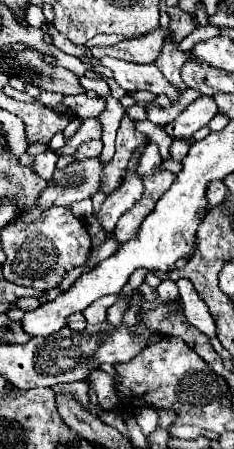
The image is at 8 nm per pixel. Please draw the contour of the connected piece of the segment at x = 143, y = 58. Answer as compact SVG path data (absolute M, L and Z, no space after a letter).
M155 28L145 36L139 38L131 38L131 40L121 40L117 44L111 46L95 46L91 48L91 54L95 58L101 56L113 56L119 60L127 60L127 62L137 62L137 64L153 64L157 60L157 56L163 50L167 38L167 30L165 28Z

